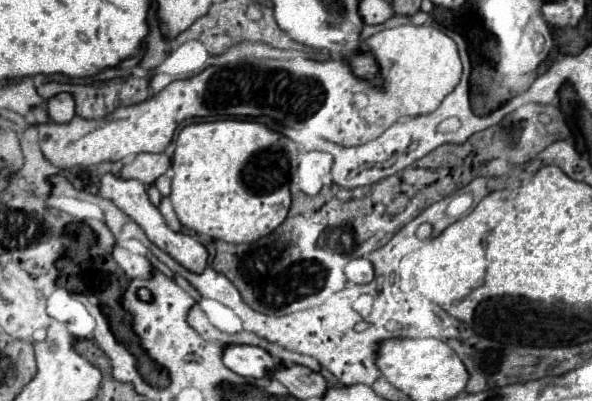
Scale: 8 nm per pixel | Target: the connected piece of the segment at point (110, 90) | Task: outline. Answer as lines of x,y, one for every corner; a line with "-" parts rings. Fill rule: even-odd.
129,76
129,78
117,78
105,84
93,84
93,86
77,86
77,84
57,84
57,82
47,82
43,86
37,88
37,94
43,100
49,100
61,92
69,92
75,98
75,108
77,108
77,116
95,120
95,118
103,118
105,114
113,112
117,106
129,106
129,104
139,104
143,100
147,100
149,96
149,80
147,78
137,78
137,76

